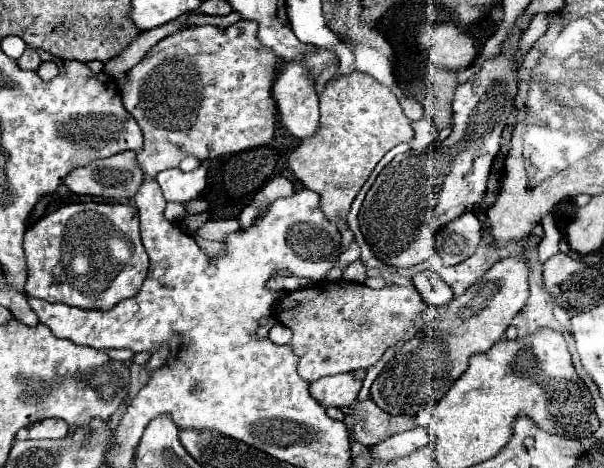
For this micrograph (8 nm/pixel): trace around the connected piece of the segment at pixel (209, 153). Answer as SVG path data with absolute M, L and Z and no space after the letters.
M247 19L229 25L225 31L213 25L183 27L151 47L149 53L127 73L127 79L121 85L123 107L135 117L143 131L145 145L139 151L137 161L145 175L155 177L155 173L177 167L187 155L205 161L267 145L273 139L277 117L277 105L273 99L277 61L277 55L259 43L257 23Z

